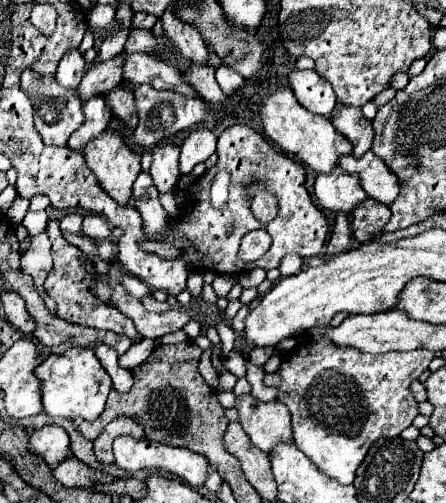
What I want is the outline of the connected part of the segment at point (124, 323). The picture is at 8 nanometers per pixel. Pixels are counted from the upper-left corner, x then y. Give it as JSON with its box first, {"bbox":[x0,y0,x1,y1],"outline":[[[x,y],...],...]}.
{"bbox":[45,219,135,331],"outline":[[[51,219],[47,223],[45,231],[47,231],[49,241],[53,245],[53,271],[45,279],[45,291],[49,293],[49,297],[53,297],[57,301],[57,315],[65,321],[71,321],[71,323],[83,325],[83,327],[99,327],[99,329],[109,329],[109,331],[135,331],[133,321],[129,317],[119,313],[115,307],[101,303],[93,293],[89,293],[93,265],[87,255],[83,255],[77,247],[69,245],[61,237],[59,221]]]}

